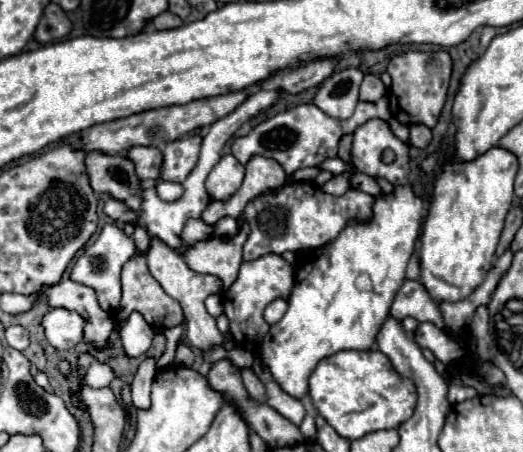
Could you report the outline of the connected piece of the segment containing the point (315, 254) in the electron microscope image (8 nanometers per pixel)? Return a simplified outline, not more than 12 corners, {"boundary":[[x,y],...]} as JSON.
{"boundary":[[375,198],[297,272],[259,346],[301,400],[319,360],[369,350],[425,216]]}

